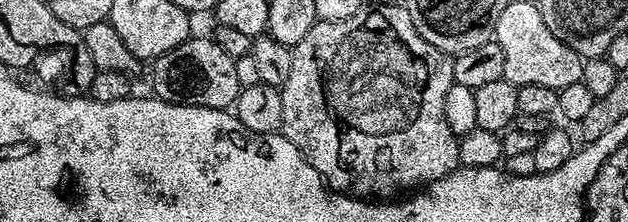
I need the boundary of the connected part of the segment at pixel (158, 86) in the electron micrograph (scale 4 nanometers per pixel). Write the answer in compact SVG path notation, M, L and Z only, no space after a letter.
M191 36L184 44L172 48L172 52L164 52L164 56L157 58L158 70L150 74L150 82L154 85L153 97L172 104L230 110L242 89L240 80L236 80L234 60L224 52L224 48L220 48L220 44L214 42L213 37Z

